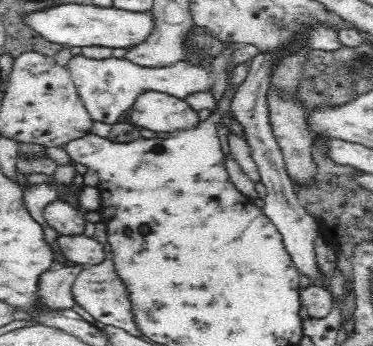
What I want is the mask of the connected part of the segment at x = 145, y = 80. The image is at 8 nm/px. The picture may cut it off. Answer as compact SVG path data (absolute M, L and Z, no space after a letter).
M73 55L67 59L66 72L78 103L85 110L88 118L93 122L103 121L103 123L111 125L123 121L119 120L120 117L125 117L126 109L131 105L134 97L142 91L158 91L179 99L211 91L211 70L199 63L188 61L187 58L153 67L140 66L126 59L116 59L115 57L87 59L81 55Z

